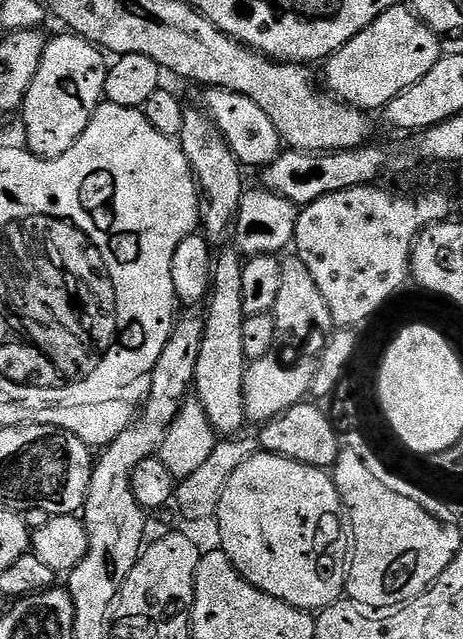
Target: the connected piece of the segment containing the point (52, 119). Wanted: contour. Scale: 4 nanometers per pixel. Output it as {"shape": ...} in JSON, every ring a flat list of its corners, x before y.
{"shape":[[63,31,60,37,52,41,50,38,44,44,43,57,39,60,21,110,23,129,27,132,25,145,33,156,52,161,65,155,65,151,81,139,85,127,89,127,91,117,104,100,109,68,106,59,104,50,99,46,70,31]]}

